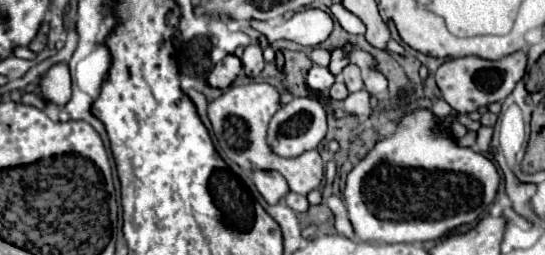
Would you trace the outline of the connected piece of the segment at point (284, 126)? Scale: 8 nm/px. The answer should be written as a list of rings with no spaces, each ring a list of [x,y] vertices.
[[[295,98],[293,102],[281,106],[277,114],[269,120],[267,142],[273,154],[281,158],[297,158],[307,150],[319,148],[327,132],[327,114],[315,98]]]

